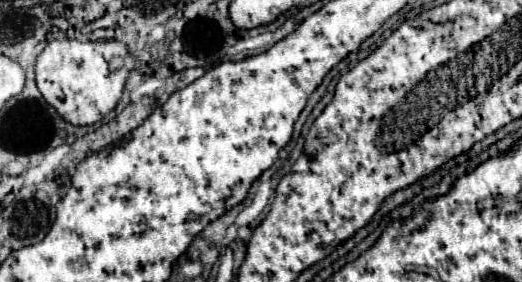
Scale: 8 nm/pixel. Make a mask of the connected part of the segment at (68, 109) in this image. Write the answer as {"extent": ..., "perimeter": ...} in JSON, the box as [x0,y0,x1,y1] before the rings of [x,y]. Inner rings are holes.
{"extent":[37,41,135,125],"perimeter":[[[51,41],[37,57],[37,87],[45,101],[71,125],[93,125],[107,115],[121,99],[125,79],[135,59],[119,41]]]}

